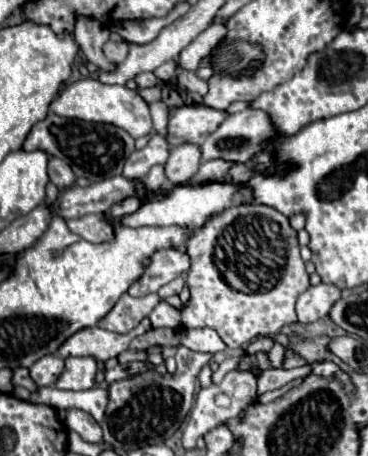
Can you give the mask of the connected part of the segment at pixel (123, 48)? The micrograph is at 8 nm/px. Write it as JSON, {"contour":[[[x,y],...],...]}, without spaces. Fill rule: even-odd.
{"contour":[[[107,41],[103,51],[105,51],[105,57],[111,63],[121,63],[127,57],[127,53],[129,53],[129,45],[125,41],[117,41],[117,43],[115,41]]]}

